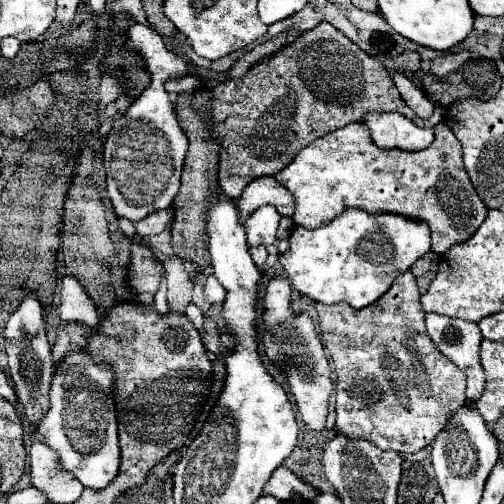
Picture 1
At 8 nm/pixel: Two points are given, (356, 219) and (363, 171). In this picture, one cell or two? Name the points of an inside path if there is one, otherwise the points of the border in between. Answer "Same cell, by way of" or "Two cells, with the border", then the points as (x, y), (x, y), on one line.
Two cells, with the border (318, 228), (328, 224), (349, 208), (358, 208), (369, 212), (369, 214), (382, 214), (385, 212), (397, 214)

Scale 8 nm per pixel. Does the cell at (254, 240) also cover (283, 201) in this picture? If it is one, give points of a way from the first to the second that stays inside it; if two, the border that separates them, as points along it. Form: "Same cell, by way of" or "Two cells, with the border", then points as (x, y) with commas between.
Two cells, with the border (243, 222), (246, 221), (246, 219), (251, 214), (254, 214), (259, 208), (261, 208), (261, 206), (266, 205), (275, 206), (277, 212), (282, 217)

